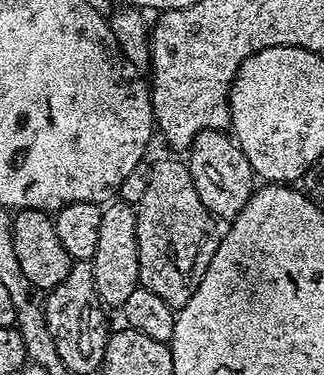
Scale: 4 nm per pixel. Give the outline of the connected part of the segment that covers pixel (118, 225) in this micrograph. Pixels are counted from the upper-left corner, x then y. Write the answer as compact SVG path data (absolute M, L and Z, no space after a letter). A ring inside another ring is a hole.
M109 202L99 218L99 242L91 261L95 274L95 290L106 309L124 309L131 290L139 286L139 242L137 241L137 209L131 204Z

